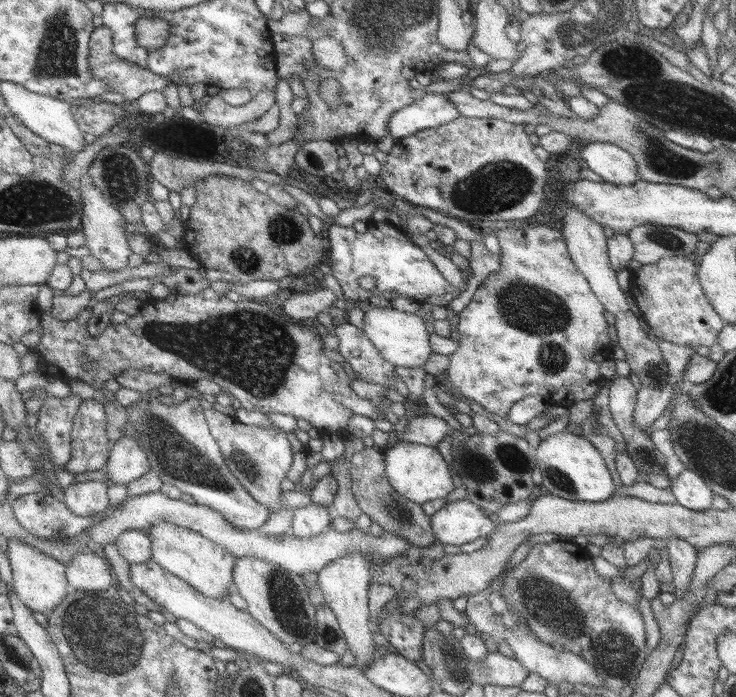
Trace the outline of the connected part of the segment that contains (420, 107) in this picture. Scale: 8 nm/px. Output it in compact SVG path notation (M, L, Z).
M426 93L423 98L415 99L412 104L401 108L390 118L390 134L394 139L402 139L428 128L437 128L454 120L459 114L444 93Z

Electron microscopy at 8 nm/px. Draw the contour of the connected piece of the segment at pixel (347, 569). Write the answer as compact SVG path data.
M348 553L345 557L332 560L320 573L319 584L323 591L326 604L335 614L342 629L349 650L355 659L354 667L362 672L372 660L376 660L376 644L372 640L370 613L368 610L368 589L371 584L371 566L368 556L364 553Z

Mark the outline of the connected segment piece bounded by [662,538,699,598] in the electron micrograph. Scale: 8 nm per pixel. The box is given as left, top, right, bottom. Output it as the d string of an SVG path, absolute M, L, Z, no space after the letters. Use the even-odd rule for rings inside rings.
M664 538L662 550L666 550L667 559L673 570L671 580L675 588L673 593L677 598L681 598L689 591L699 552L688 544L688 541L680 538Z

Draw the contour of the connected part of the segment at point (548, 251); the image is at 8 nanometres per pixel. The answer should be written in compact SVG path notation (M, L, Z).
M532 225L522 229L501 229L496 234L500 244L501 267L494 274L483 279L468 306L462 312L459 312L457 330L460 334L460 339L457 341L458 348L449 356L450 365L446 369L448 384L454 388L454 393L458 392L464 398L465 403L470 400L470 402L479 404L484 408L484 412L496 414L502 419L507 419L512 406L527 396L538 395L544 399L544 404L547 407L559 405L566 409L572 407L578 401L596 399L598 393L600 393L600 388L604 387L604 384L608 382L604 376L600 376L600 364L612 357L613 344L610 337L608 337L608 322L604 317L605 308L591 291L586 277L581 272L578 272L572 262L563 234L557 229L546 225Z

